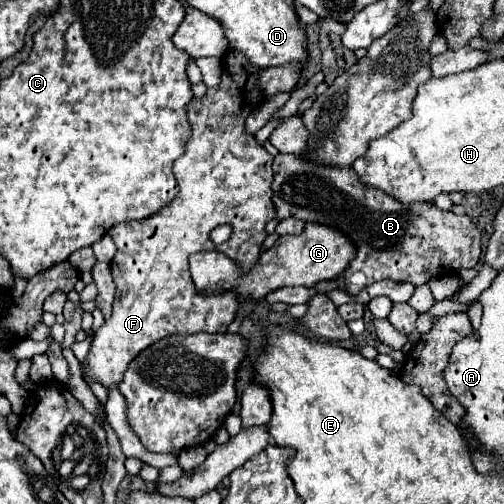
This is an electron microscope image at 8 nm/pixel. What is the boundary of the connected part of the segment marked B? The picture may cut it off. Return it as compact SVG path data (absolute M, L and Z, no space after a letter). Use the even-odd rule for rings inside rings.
M278 154L274 158L274 182L272 182L272 202L276 220L282 218L300 218L308 222L320 222L342 230L346 236L352 238L356 244L356 258L354 264L344 270L344 282L348 294L358 294L366 286L378 280L396 280L396 282L410 282L414 286L426 284L432 276L442 274L456 274L462 268L474 268L480 260L480 230L468 216L458 216L448 210L440 210L430 202L424 204L410 204L404 206L396 198L382 194L382 190L374 190L372 186L364 186L358 174L352 168L328 168L328 166L314 166L302 162L294 154Z

